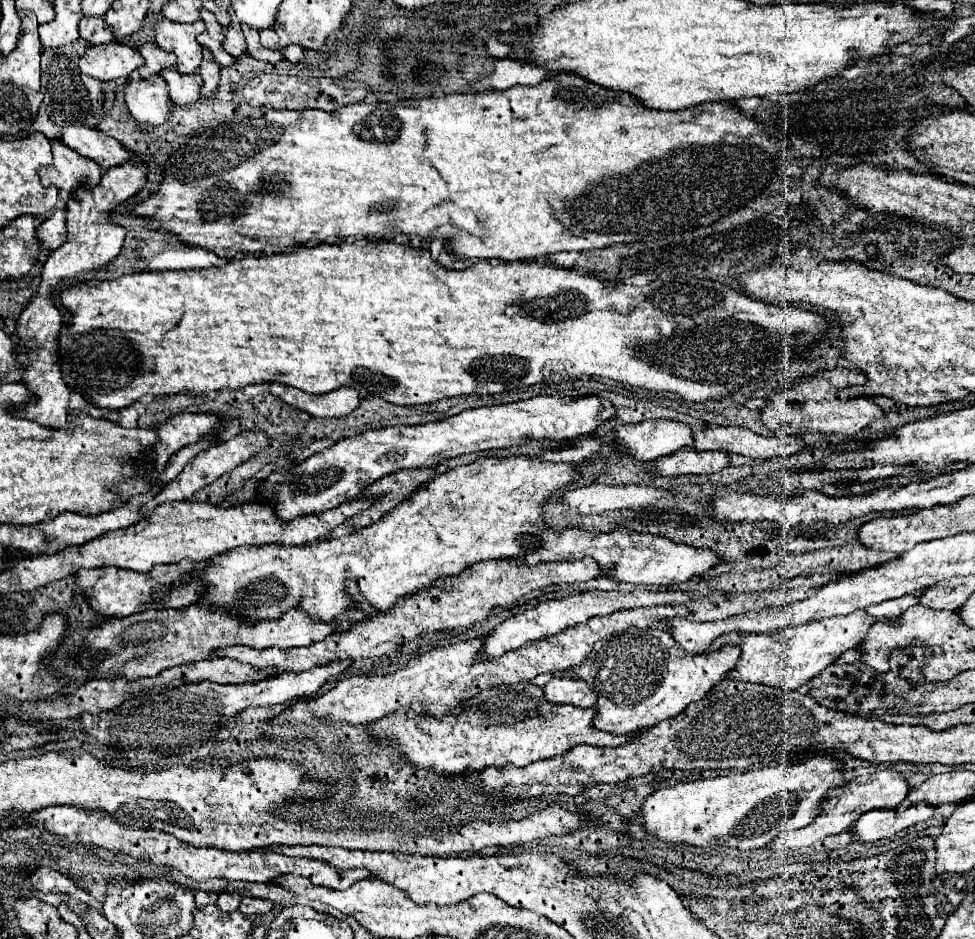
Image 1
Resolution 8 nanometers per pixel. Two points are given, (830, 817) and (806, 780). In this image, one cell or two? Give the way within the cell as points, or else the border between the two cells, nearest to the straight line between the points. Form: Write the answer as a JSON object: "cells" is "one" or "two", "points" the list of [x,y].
{"cells":"two","points":[[792,831],[797,831],[810,825],[817,817],[817,814],[821,813],[822,803],[827,800],[829,792],[836,787],[842,786],[846,781]]}

